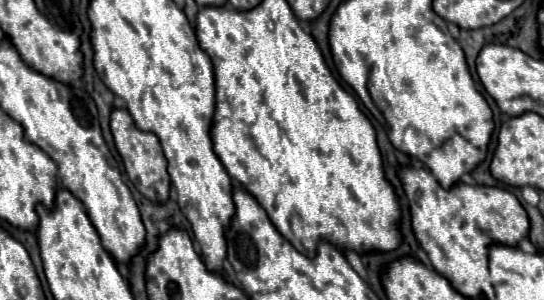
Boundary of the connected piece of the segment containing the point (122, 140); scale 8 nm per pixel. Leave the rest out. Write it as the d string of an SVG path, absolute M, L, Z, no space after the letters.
M115 109L111 113L111 133L115 137L115 147L123 159L127 177L133 181L137 191L145 195L153 203L167 203L171 179L167 173L167 159L163 155L163 149L159 145L159 139L153 133L145 133L135 127L133 117L125 109Z

